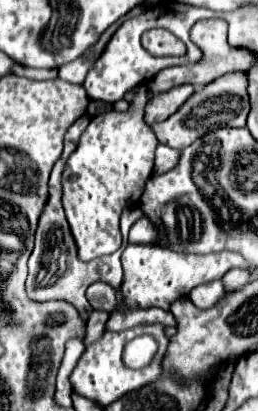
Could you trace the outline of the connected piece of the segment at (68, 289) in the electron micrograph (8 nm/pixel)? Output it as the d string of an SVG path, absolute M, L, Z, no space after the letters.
M77 120L65 134L65 148L63 148L63 154L61 158L55 162L53 166L53 172L51 172L51 178L49 178L49 200L45 204L45 210L39 218L39 228L37 228L37 234L35 234L35 248L31 252L31 258L29 258L29 276L27 276L27 294L31 300L37 300L37 302L47 302L47 300L65 300L69 304L73 304L79 312L79 316L83 320L89 318L89 302L85 298L85 290L89 284L97 282L97 280L105 280L113 286L113 288L119 288L121 280L123 280L123 268L121 268L121 252L127 244L127 234L129 234L129 228L133 226L133 222L139 218L139 212L133 210L133 208L127 208L123 210L121 214L121 226L123 226L123 246L105 258L107 266L109 266L109 272L107 274L101 274L101 262L89 262L89 264L83 264L79 262L77 258L77 248L75 248L75 240L73 240L73 234L69 230L69 224L67 224L67 218L65 218L65 212L63 212L63 206L61 206L61 172L63 172L63 166L69 158L69 154L75 150L77 146L77 140L79 136L83 134L87 126L87 120Z

